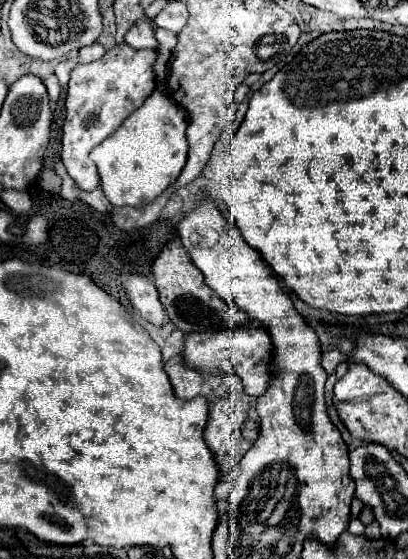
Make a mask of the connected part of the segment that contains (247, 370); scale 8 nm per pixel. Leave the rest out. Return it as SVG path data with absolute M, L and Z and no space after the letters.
M247 323L223 333L191 333L187 335L183 349L185 361L195 369L229 371L229 363L231 363L231 369L243 379L247 395L253 397L261 397L271 383L271 355L273 355L273 345L269 333L259 323Z

